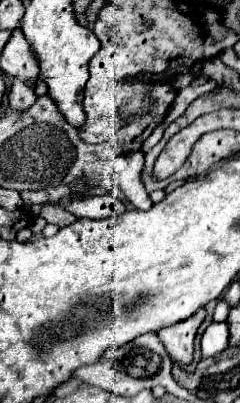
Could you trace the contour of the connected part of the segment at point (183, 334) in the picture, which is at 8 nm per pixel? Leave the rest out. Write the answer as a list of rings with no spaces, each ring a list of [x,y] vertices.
[[[198,309],[186,321],[164,327],[164,329],[160,329],[160,333],[156,333],[160,337],[160,341],[164,343],[164,347],[168,349],[168,355],[172,357],[172,361],[176,365],[180,365],[182,369],[186,369],[192,363],[194,337],[196,337],[196,331],[198,331],[200,323],[204,321],[204,317],[206,317],[206,311]]]

